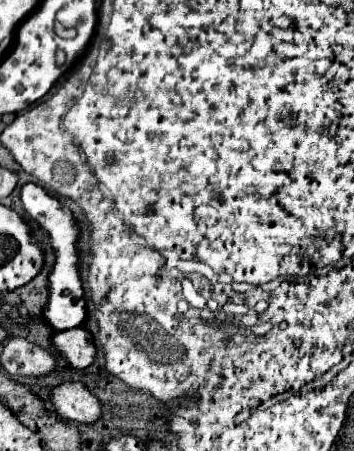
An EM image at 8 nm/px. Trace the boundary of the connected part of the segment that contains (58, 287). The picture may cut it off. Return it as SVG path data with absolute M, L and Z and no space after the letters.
M25 184L19 194L25 212L43 228L49 232L51 244L55 248L55 266L49 274L49 302L45 306L45 318L51 322L55 330L71 330L77 326L83 326L87 320L87 304L83 298L83 284L79 274L79 226L71 210L61 206L57 198L53 198L49 192L45 192L37 184Z

